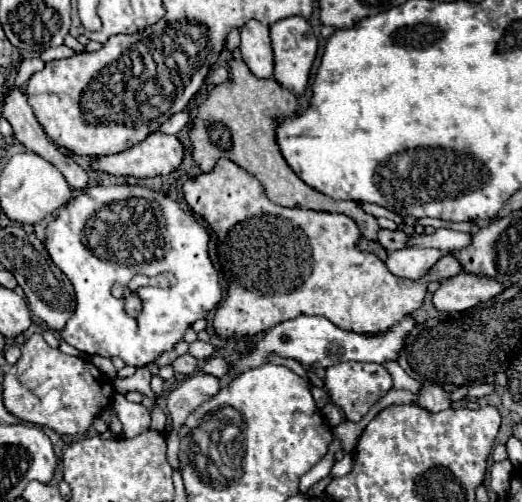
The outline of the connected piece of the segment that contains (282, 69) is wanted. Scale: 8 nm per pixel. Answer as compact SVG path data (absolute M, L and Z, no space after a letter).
M286 17L270 25L270 37L272 37L272 47L274 47L274 79L282 83L282 87L294 91L296 95L304 95L312 63L318 53L318 41L314 35L310 35L312 27L304 17Z

